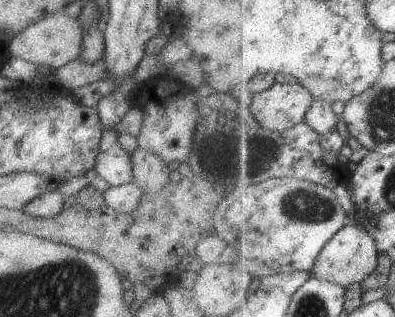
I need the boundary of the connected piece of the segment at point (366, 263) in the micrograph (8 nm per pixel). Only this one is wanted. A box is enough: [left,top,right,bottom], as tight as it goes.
[313,222,379,288]

